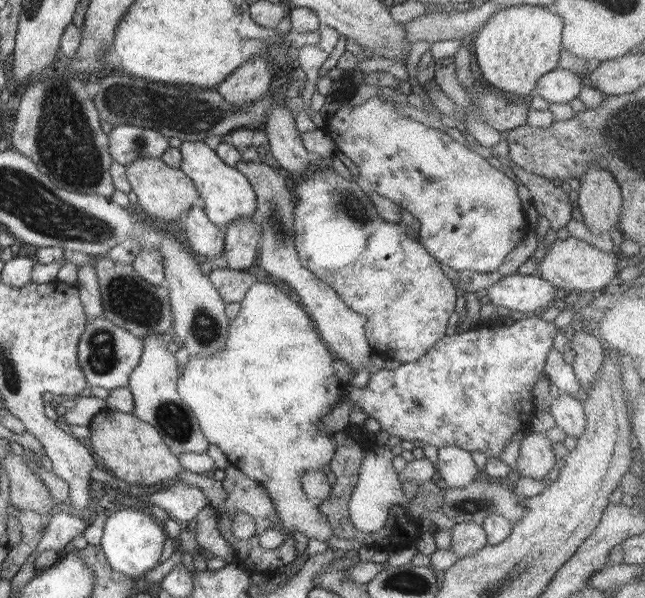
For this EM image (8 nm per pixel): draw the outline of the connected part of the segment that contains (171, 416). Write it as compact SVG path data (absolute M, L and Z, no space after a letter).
M162 334L143 336L143 348L137 366L130 372L126 384L133 399L132 414L157 431L167 449L175 457L189 452L204 454L208 448L207 440L200 432L194 414L177 394L180 367L173 353L167 350L167 342L164 342L161 336Z

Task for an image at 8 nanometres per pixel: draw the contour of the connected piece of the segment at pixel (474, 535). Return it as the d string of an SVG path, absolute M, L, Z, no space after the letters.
M472 522L454 524L449 528L449 535L451 535L449 549L459 559L472 555L486 545L486 534L483 527Z

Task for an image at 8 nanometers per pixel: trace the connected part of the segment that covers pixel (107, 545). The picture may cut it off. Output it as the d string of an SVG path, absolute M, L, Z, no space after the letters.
M121 507L117 512L107 515L102 532L100 547L107 565L112 570L133 580L137 575L156 567L161 556L165 532L162 524L151 517L147 511Z

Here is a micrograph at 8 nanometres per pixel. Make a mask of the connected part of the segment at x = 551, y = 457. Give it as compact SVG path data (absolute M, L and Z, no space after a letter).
M530 433L520 443L514 467L517 477L534 478L542 481L549 471L559 464L555 447L544 434Z

